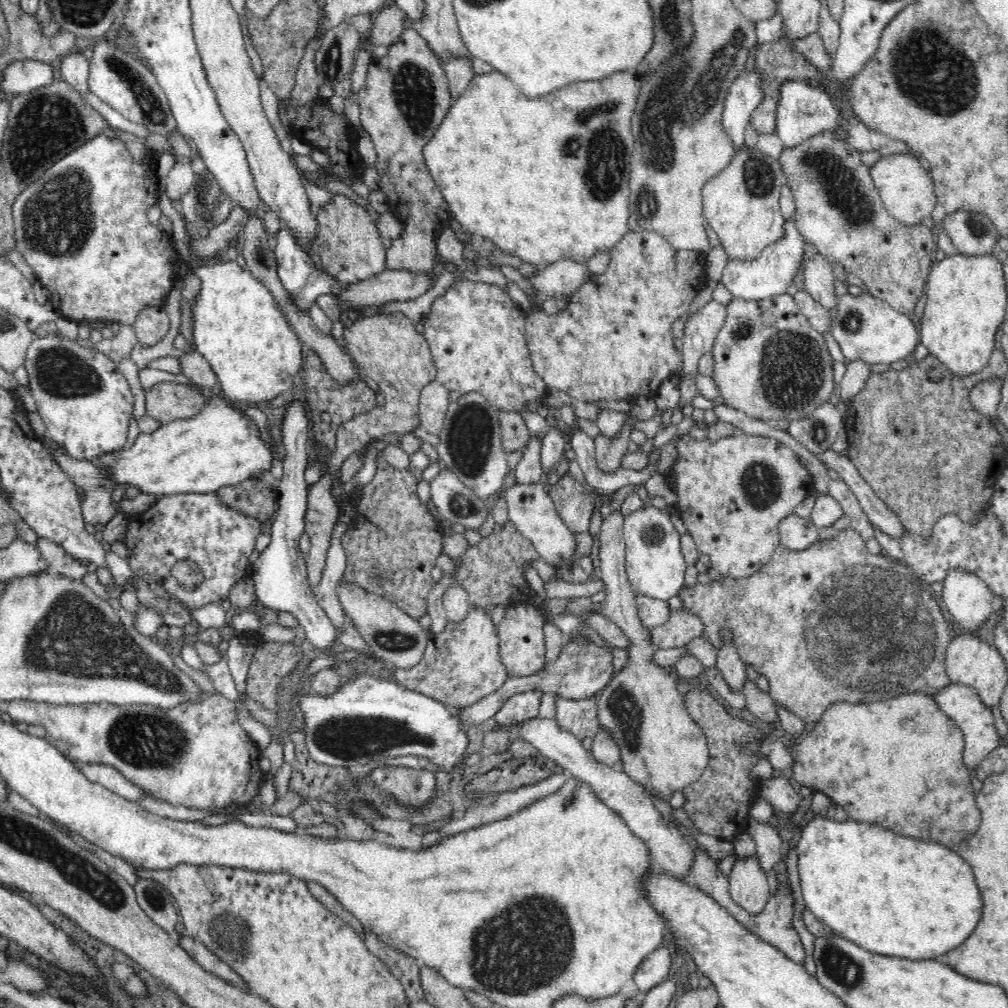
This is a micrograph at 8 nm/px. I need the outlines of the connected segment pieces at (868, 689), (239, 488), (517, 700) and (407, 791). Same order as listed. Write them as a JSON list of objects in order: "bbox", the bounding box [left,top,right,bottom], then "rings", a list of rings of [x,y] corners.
[{"bbox":[676,527,955,726],"rings":[[[848,527],[840,531],[833,540],[818,540],[812,546],[802,551],[792,551],[781,545],[774,550],[770,561],[757,570],[753,575],[742,579],[723,577],[722,580],[714,580],[710,584],[697,583],[688,588],[685,585],[678,592],[676,599],[682,601],[683,610],[696,615],[703,624],[701,636],[712,643],[714,649],[722,646],[722,630],[731,632],[733,645],[738,651],[738,657],[746,666],[752,666],[758,674],[765,676],[769,684],[769,695],[784,708],[797,714],[806,726],[817,723],[829,706],[836,703],[867,703],[875,700],[898,698],[898,695],[907,692],[933,695],[941,688],[948,686],[951,680],[945,671],[946,648],[953,639],[955,629],[951,622],[944,619],[940,606],[931,596],[929,585],[922,582],[906,565],[892,560],[883,553],[871,554],[865,546],[862,536],[854,528]]]},{"bbox":[216,478,277,523],"rings":[[[250,478],[237,485],[221,486],[216,490],[216,495],[230,509],[265,523],[275,514],[277,497],[274,489],[272,480]]]},{"bbox":[493,690,542,729],"rings":[[[530,690],[530,692],[515,694],[493,716],[495,724],[499,728],[510,729],[512,726],[524,722],[524,720],[535,718],[538,714],[541,696],[542,694],[539,690]]]},{"bbox":[369,765,436,808],"rings":[[[382,765],[372,770],[369,777],[378,787],[406,806],[420,808],[435,794],[436,777],[433,769]]]}]

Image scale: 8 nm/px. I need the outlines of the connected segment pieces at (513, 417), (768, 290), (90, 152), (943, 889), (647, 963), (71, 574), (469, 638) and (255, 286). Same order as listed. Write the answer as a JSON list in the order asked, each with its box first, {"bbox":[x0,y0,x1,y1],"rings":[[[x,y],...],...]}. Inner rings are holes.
[{"bbox":[499,411,530,454],"rings":[[[499,411],[499,429],[502,448],[507,454],[526,447],[530,440],[530,432],[518,411]]]},{"bbox":[721,215,806,300],"rings":[[[795,215],[785,221],[784,238],[767,246],[755,258],[749,261],[729,259],[722,271],[721,283],[736,299],[762,300],[786,293],[786,288],[793,282],[798,267],[804,264],[803,247],[806,244],[795,225]]]},{"bbox":[12,135,180,325],"rings":[[[98,135],[85,142],[79,149],[69,152],[63,159],[55,162],[50,169],[36,182],[32,182],[29,188],[22,191],[12,205],[13,227],[15,228],[15,250],[20,252],[26,259],[26,262],[36,272],[37,279],[44,288],[50,292],[49,304],[56,309],[62,316],[71,320],[82,320],[83,322],[105,322],[114,321],[114,323],[123,323],[134,325],[138,314],[146,305],[163,305],[166,295],[178,279],[176,273],[171,267],[172,264],[180,261],[174,251],[170,236],[167,235],[159,226],[152,225],[146,217],[146,211],[153,204],[157,204],[159,192],[157,188],[157,176],[155,175],[155,165],[157,154],[149,150],[149,156],[145,156],[142,162],[136,162],[132,159],[126,149],[126,145],[114,136],[113,139],[105,135]]]},{"bbox":[797,814,982,960],"rings":[[[814,814],[801,831],[800,840],[797,844],[797,855],[798,874],[805,908],[810,910],[819,921],[824,922],[825,926],[830,926],[836,934],[844,936],[846,940],[850,938],[850,940],[858,942],[858,946],[862,946],[871,953],[912,960],[936,958],[936,956],[956,948],[958,944],[962,944],[972,934],[972,930],[976,928],[976,924],[982,916],[982,898],[980,898],[980,892],[976,888],[974,874],[972,874],[970,866],[956,852],[948,850],[946,846],[942,846],[938,842],[922,842],[922,840],[914,840],[914,838],[904,838],[904,836],[898,836],[898,834],[894,834],[894,832],[882,828],[882,826],[876,826],[876,824],[866,824],[866,822],[848,819],[838,822],[826,819],[825,814]]]},{"bbox":[633,947,670,993],"rings":[[[658,947],[648,954],[645,960],[642,960],[633,974],[633,980],[636,982],[642,993],[649,991],[653,986],[667,980],[668,970],[670,968],[670,953],[666,947]]]},{"bbox":[35,537,88,580],"rings":[[[38,537],[35,548],[48,562],[50,570],[61,574],[62,577],[81,580],[88,572],[86,567],[81,564],[81,560],[76,560],[72,555],[66,553],[62,547],[47,540],[47,538]]]},{"bbox":[391,606,508,710],"rings":[[[471,606],[464,620],[454,623],[448,620],[440,634],[433,635],[427,642],[424,658],[414,668],[393,668],[391,680],[437,701],[452,710],[472,706],[481,698],[496,692],[508,680],[506,667],[498,655],[499,640],[488,612]]]},{"bbox":[192,261,304,406],"rings":[[[222,261],[221,263],[210,263],[209,265],[204,265],[202,267],[199,267],[198,269],[194,270],[195,275],[201,280],[201,285],[198,291],[198,294],[196,295],[196,298],[194,299],[193,302],[193,307],[192,307],[192,315],[194,315],[194,324],[192,324],[192,334],[193,334],[193,342],[192,344],[195,345],[195,348],[197,348],[197,351],[210,363],[210,366],[212,367],[212,370],[214,371],[214,374],[216,375],[217,378],[217,390],[221,394],[223,394],[228,400],[231,402],[235,402],[236,404],[240,406],[244,406],[245,403],[249,402],[266,402],[266,400],[272,400],[272,398],[276,398],[278,394],[283,394],[283,395],[288,395],[289,392],[292,390],[292,386],[294,386],[294,374],[298,374],[300,372],[301,365],[303,364],[304,367],[304,362],[301,362],[301,342],[299,341],[298,336],[296,336],[296,333],[294,329],[292,330],[292,326],[288,324],[286,321],[286,318],[281,314],[280,310],[276,306],[276,302],[274,300],[274,297],[272,296],[272,293],[256,278],[253,277],[250,271],[248,271],[246,268],[240,267],[236,261]]]}]

